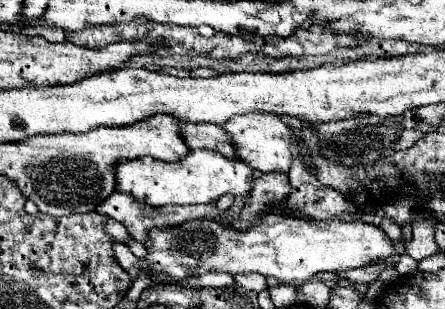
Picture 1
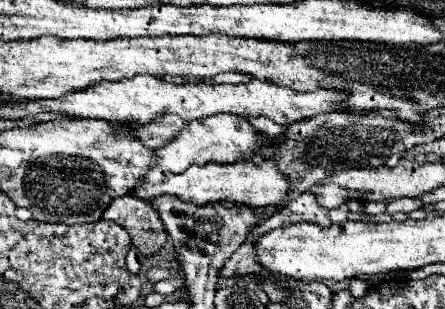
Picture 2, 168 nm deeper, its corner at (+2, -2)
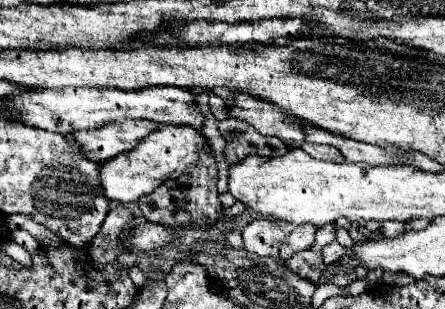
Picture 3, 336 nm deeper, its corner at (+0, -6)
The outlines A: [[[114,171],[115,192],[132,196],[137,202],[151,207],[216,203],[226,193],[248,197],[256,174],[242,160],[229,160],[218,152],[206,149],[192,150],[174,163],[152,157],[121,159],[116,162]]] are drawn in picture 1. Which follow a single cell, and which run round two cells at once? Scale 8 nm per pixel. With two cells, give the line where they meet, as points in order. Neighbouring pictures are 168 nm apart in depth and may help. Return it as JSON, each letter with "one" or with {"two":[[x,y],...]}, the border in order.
{"A":"one"}

